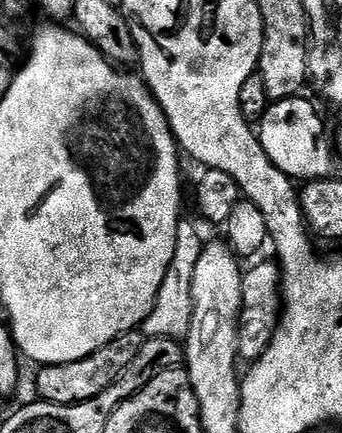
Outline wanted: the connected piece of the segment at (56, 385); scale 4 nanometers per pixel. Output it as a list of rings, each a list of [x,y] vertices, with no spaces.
[[[136,331],[123,332],[111,342],[107,342],[107,346],[99,346],[99,350],[87,354],[87,358],[38,367],[37,392],[41,395],[38,397],[46,404],[78,404],[103,394],[103,390],[107,390],[107,386],[116,382],[119,374],[123,374],[123,370],[127,370],[127,366],[135,362],[135,354],[142,341],[142,337],[137,335]]]

